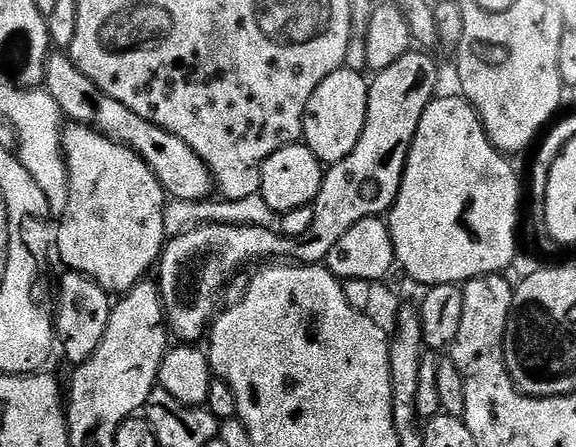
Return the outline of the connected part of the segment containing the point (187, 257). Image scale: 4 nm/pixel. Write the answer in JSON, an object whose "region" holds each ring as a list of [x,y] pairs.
{"region":[[[410,50],[407,54],[403,54],[403,58],[399,58],[399,62],[394,62],[391,66],[387,66],[387,70],[376,73],[369,80],[369,93],[367,94],[367,122],[363,126],[363,134],[359,138],[359,142],[355,142],[355,150],[351,150],[351,154],[347,154],[347,158],[343,158],[343,162],[332,165],[326,171],[321,189],[316,200],[313,201],[311,207],[315,214],[315,222],[311,222],[311,230],[307,230],[307,234],[299,234],[299,238],[291,238],[290,236],[281,235],[280,231],[273,228],[260,228],[259,226],[231,226],[230,224],[200,224],[195,230],[191,230],[182,236],[174,236],[166,243],[159,261],[159,267],[155,272],[155,283],[161,292],[161,304],[165,308],[165,319],[168,327],[171,329],[172,335],[177,336],[181,342],[197,342],[197,339],[204,337],[211,327],[211,321],[214,319],[213,299],[220,294],[225,288],[225,283],[240,270],[244,264],[249,264],[252,260],[261,260],[264,256],[273,256],[269,258],[288,258],[293,262],[302,264],[321,264],[328,261],[331,254],[331,246],[335,246],[335,242],[339,242],[339,238],[343,238],[343,234],[347,234],[347,230],[351,230],[351,226],[355,226],[355,222],[363,222],[363,218],[371,218],[372,216],[384,217],[389,209],[393,207],[395,198],[401,189],[401,175],[405,172],[405,163],[409,157],[409,151],[413,145],[415,138],[415,130],[419,126],[419,118],[423,118],[423,110],[427,110],[427,106],[438,95],[437,89],[437,64],[432,60],[430,53],[425,50]]]}

